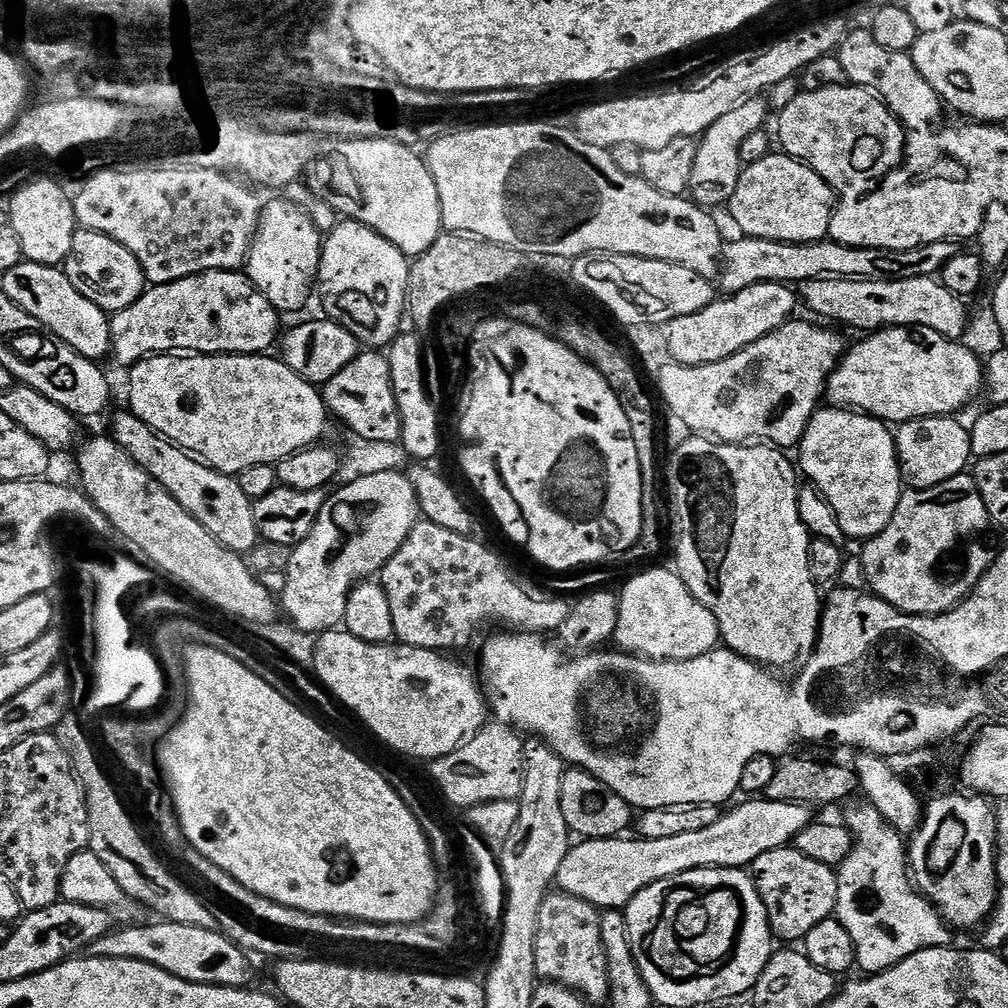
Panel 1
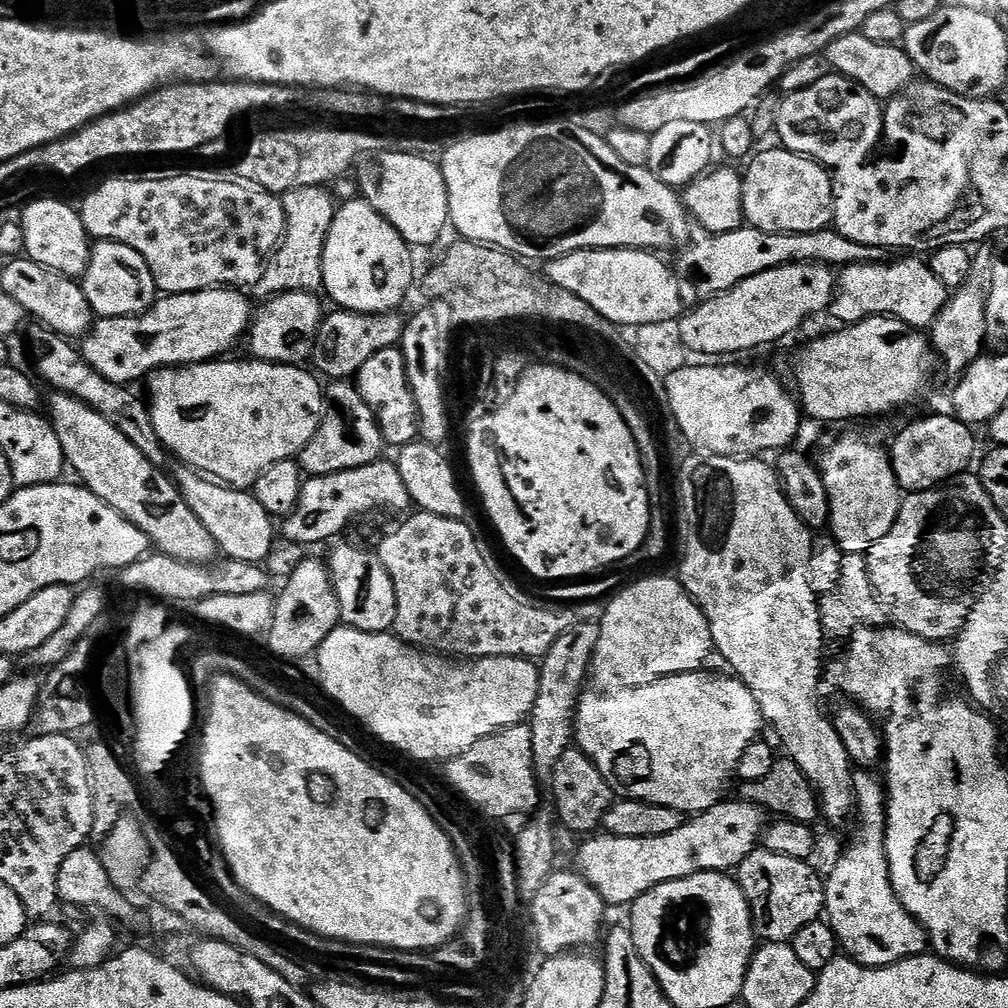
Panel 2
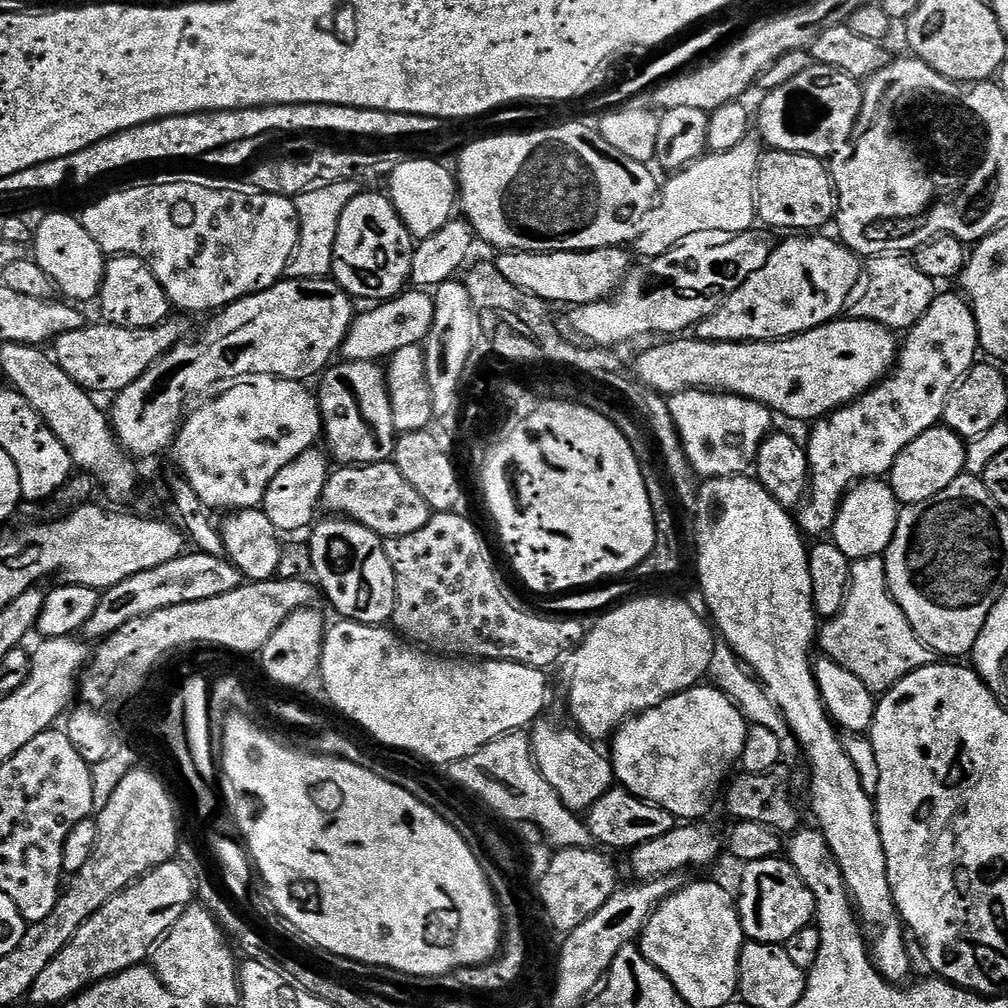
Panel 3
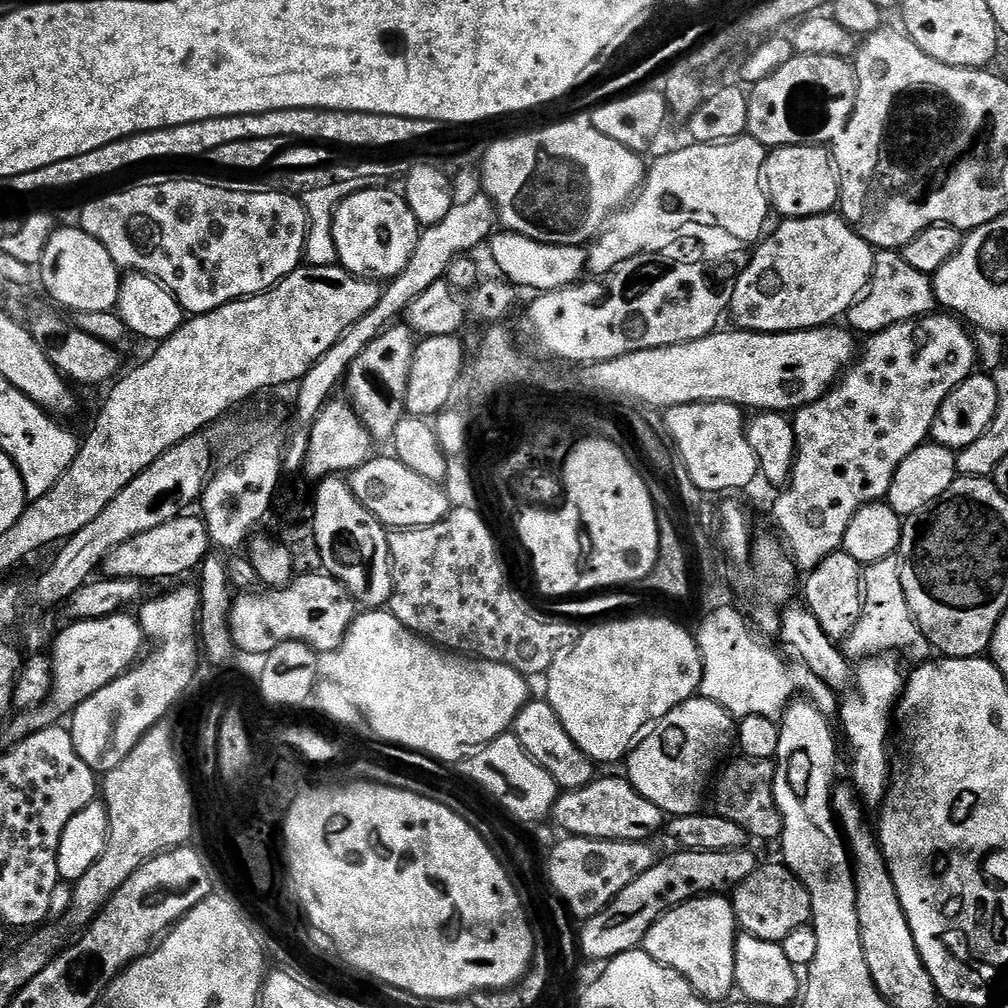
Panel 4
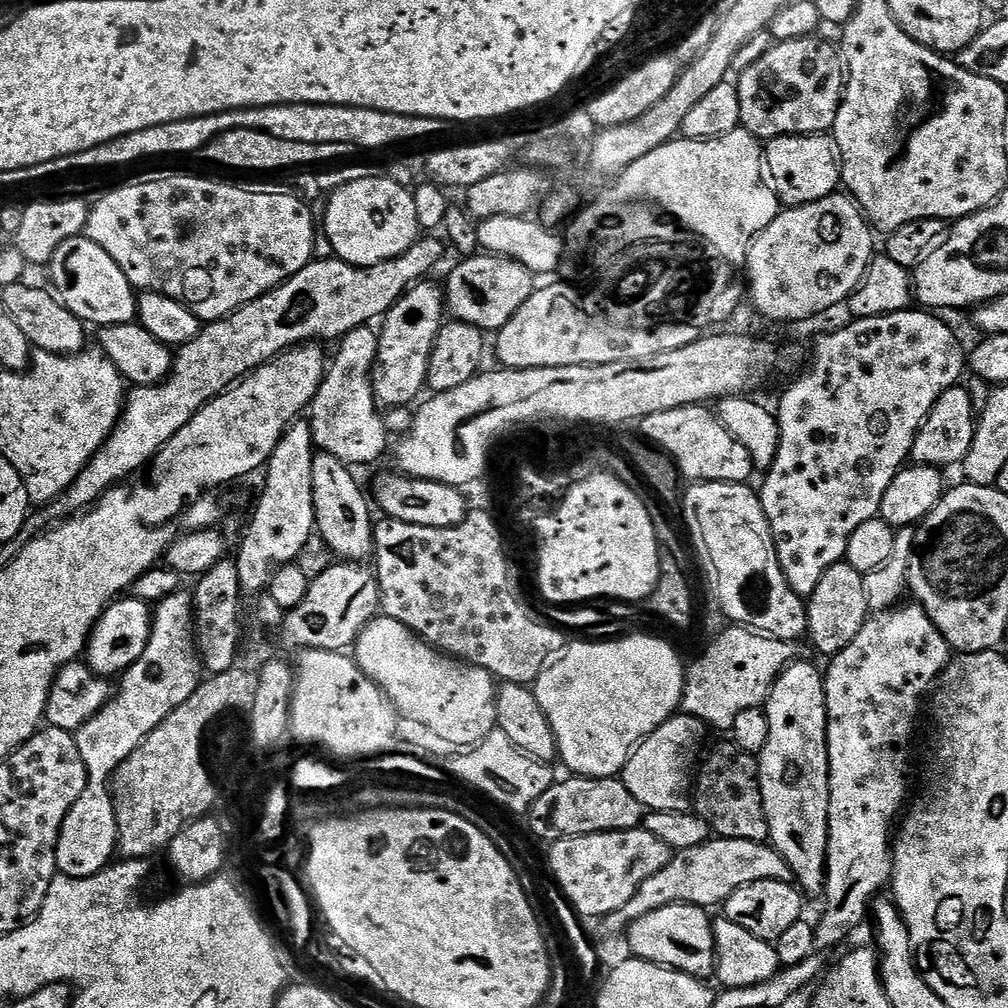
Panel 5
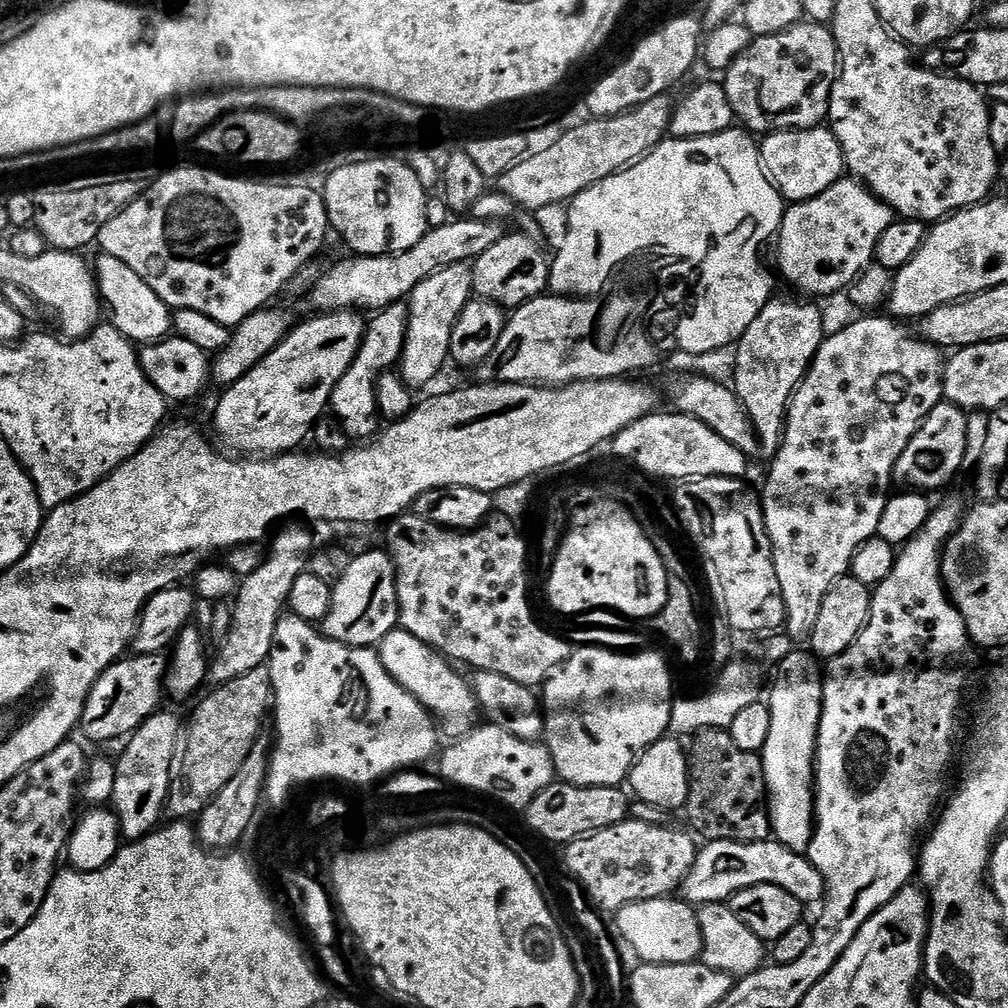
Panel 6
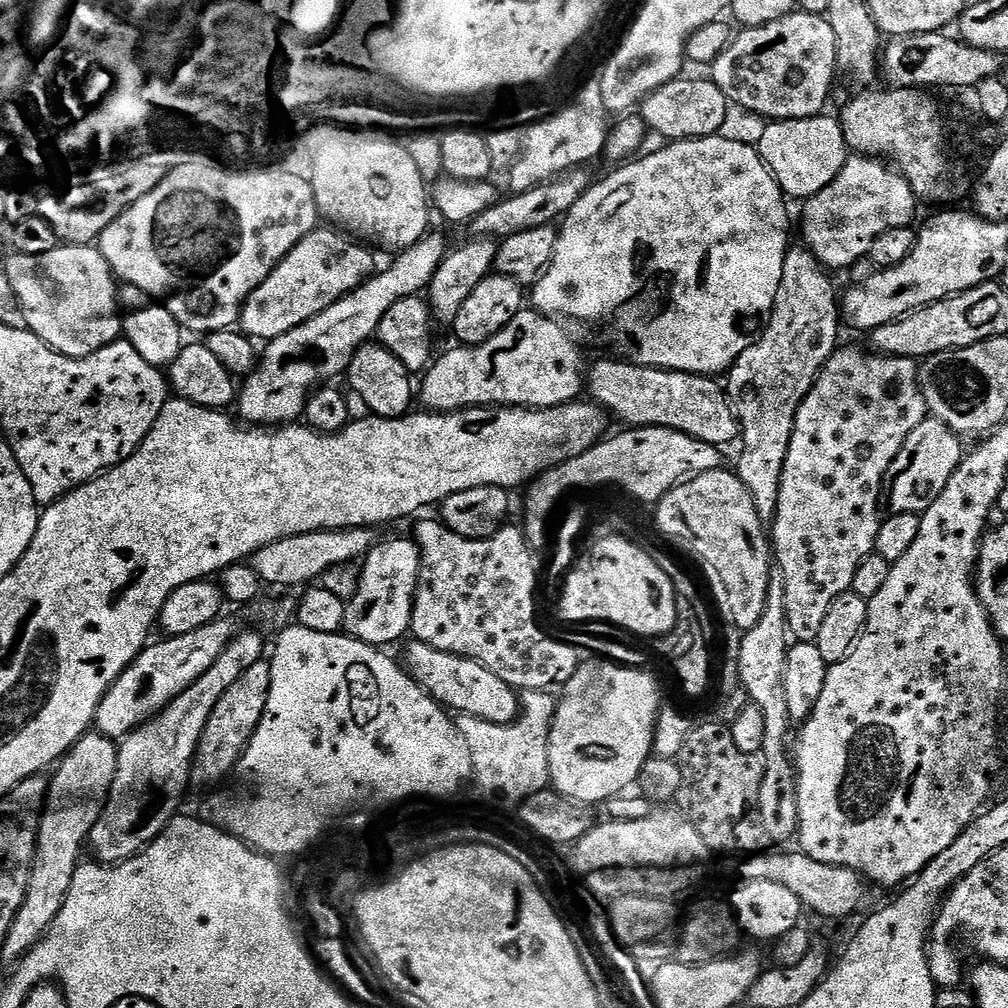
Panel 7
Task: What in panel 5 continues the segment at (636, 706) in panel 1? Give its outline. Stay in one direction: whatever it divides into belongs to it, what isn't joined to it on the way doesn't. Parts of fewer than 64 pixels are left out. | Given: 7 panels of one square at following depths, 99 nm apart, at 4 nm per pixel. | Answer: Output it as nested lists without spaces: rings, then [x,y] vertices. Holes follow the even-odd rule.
[[[687,714],[671,716],[638,745],[626,762],[622,773],[626,790],[630,790],[630,794],[634,794],[634,798],[638,798],[645,809],[654,812],[689,811],[694,769],[697,767],[696,755],[704,744],[704,732],[706,725],[698,718]]]

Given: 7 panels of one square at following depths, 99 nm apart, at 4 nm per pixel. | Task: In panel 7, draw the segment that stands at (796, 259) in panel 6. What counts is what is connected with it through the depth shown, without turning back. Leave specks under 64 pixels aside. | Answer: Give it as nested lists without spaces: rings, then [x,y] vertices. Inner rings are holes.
[[[852,154],[849,155],[838,178],[830,182],[830,186],[826,186],[818,194],[809,196],[803,201],[803,243],[816,255],[818,262],[823,264],[825,269],[844,268],[848,270],[854,262],[865,259],[871,253],[874,238],[878,238],[878,234],[886,234],[886,230],[891,228],[909,227],[916,216],[916,207],[918,207],[918,201],[912,192],[912,187],[908,185],[907,178],[900,175],[895,167],[889,166],[880,158]]]

